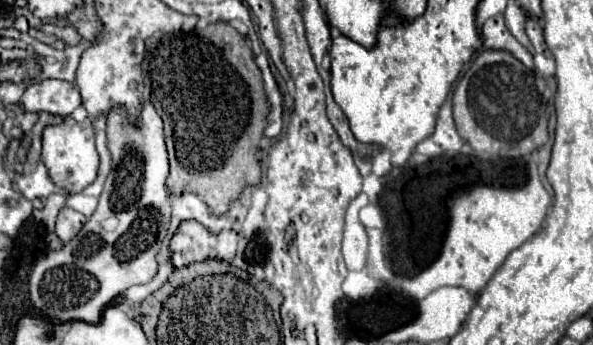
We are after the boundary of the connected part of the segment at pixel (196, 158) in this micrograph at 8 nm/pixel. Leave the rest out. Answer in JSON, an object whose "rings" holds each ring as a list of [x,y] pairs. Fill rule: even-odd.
{"rings":[[[215,23],[207,29],[191,33],[165,33],[147,53],[149,73],[153,81],[153,105],[165,123],[165,143],[169,151],[169,179],[171,191],[195,191],[205,203],[219,215],[227,211],[229,201],[237,199],[247,185],[259,183],[261,169],[255,157],[263,129],[267,125],[267,99],[263,91],[263,77],[253,61],[251,47],[245,47],[245,39],[229,25]]]}

